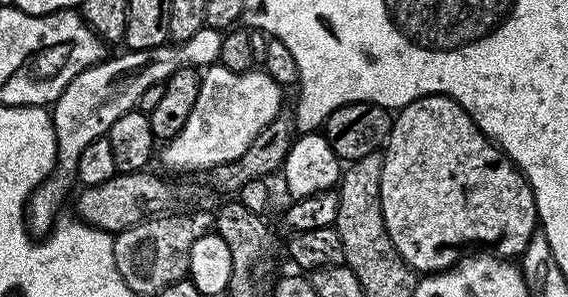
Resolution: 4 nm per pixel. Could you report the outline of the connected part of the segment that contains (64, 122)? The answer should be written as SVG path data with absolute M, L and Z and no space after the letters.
M204 26L189 40L166 44L147 51L126 51L125 55L106 59L87 68L65 88L55 101L51 113L54 122L54 138L57 142L54 174L39 184L27 200L25 219L32 237L42 238L55 227L61 215L59 207L76 179L77 162L90 142L102 139L122 114L132 111L141 94L155 84L166 83L177 70L208 68L218 63L224 33L220 29Z

